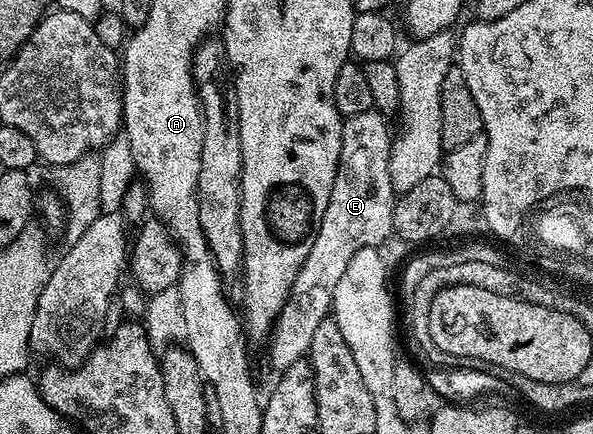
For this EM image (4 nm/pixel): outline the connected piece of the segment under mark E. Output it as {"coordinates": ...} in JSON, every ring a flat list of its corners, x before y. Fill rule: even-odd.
{"coordinates":[[380,110,359,113,355,117,345,119,341,124,341,148,339,149,339,165,335,173,335,185,331,189,331,197,327,201,327,210,323,213,323,221,317,227,317,234,311,241,311,253,307,253,307,261,295,273,295,281,289,290,287,301,273,323,273,332,267,340,269,346,269,363,274,372,280,373,295,361,306,358,309,354,311,337,315,337,315,329,319,329,319,321,330,318,333,309,335,288,343,278,351,257,359,253,359,249,368,247,380,248,385,238,393,235,393,205,395,192,391,185,389,173,389,144,391,142,391,123]]}

